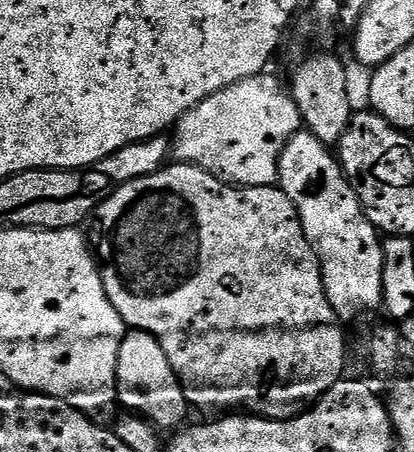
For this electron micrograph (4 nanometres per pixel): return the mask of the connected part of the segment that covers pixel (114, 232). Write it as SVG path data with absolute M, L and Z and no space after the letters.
M175 162L170 166L160 168L159 171L153 174L142 176L125 186L121 186L108 200L102 200L98 204L89 217L90 224L89 244L93 249L94 255L97 257L97 263L103 273L103 285L105 286L105 294L109 298L109 302L113 302L117 314L121 314L123 323L128 329L136 332L147 332L153 338L157 338L157 342L161 342L161 350L165 350L165 358L169 358L169 366L173 366L173 370L177 374L179 385L183 387L183 393L188 405L195 407L196 404L199 408L223 408L219 410L242 410L244 413L254 414L269 420L289 420L292 416L297 416L300 412L304 411L305 406L310 405L323 396L337 381L344 379L345 372L343 372L343 367L347 364L347 340L343 337L344 325L335 312L334 306L329 302L327 291L323 285L323 275L321 274L319 259L313 250L313 246L305 238L305 230L301 226L301 218L297 214L293 202L285 195L282 188L278 186L269 188L240 188L234 184L226 184L223 180L217 179L213 174L209 174L204 168L199 168L195 164Z

